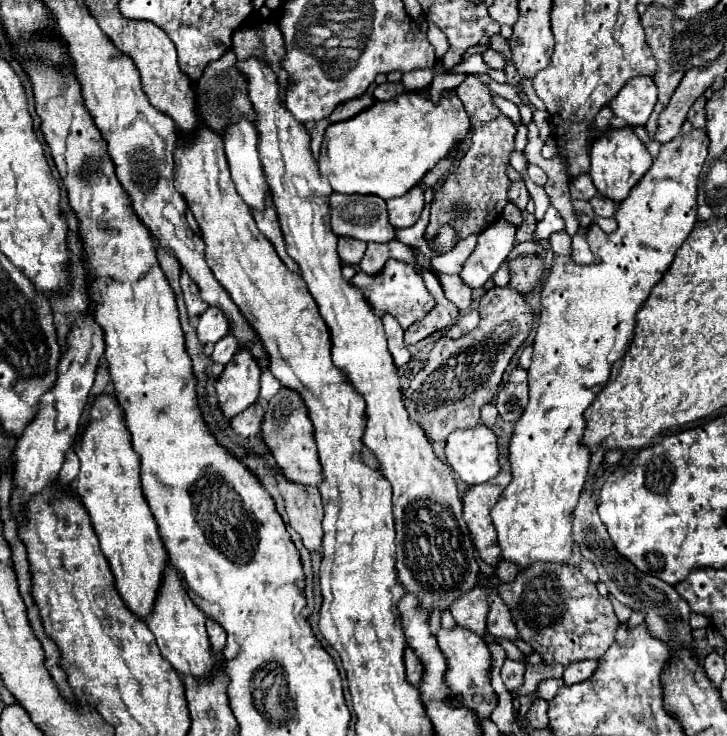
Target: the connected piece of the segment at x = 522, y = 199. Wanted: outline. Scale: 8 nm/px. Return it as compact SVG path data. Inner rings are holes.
M522 180L512 182L512 186L510 186L510 190L508 190L508 198L510 198L514 204L518 204L520 210L526 208L526 202L528 202L528 190L526 190L526 186L524 186Z

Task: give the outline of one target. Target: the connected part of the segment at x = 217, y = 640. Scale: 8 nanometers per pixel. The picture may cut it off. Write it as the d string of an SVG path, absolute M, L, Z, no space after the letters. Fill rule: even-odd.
M208 618L208 620L206 620L206 632L208 632L208 636L210 636L212 650L214 650L216 654L222 654L222 648L224 648L224 644L226 644L226 632L224 632L224 628L222 628L216 620Z

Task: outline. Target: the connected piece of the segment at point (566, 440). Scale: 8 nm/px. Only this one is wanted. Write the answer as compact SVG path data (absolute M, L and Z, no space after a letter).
M694 128L688 134L678 134L670 142L662 144L658 158L642 176L640 184L636 184L638 188L634 188L630 196L620 204L620 210L616 212L616 232L606 234L596 224L588 228L588 244L592 254L596 256L596 262L580 266L572 258L554 256L550 274L542 288L540 326L534 338L534 354L528 370L530 402L520 420L514 424L508 442L512 480L492 508L492 520L498 532L502 558L518 564L522 570L538 560L568 562L572 554L572 508L576 508L576 500L580 498L590 466L590 448L582 442L586 428L584 410L606 386L612 364L626 354L636 326L636 312L644 306L650 290L660 282L664 270L670 268L676 250L682 246L682 242L698 222L696 190L706 156L708 134L700 128Z

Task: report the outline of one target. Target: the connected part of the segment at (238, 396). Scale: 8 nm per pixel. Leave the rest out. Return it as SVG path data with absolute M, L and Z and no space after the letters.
M246 348L226 364L216 382L216 392L226 418L234 418L256 402L260 394L260 366Z

